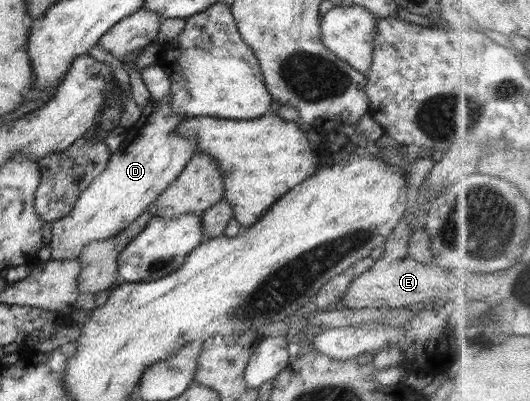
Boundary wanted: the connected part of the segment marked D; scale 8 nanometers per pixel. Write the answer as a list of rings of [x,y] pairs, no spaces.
[[[167,94],[160,101],[150,101],[142,110],[141,120],[133,127],[134,135],[130,136],[117,151],[109,156],[104,172],[94,178],[94,182],[79,194],[74,208],[61,219],[51,223],[51,239],[47,244],[54,260],[77,259],[82,249],[91,242],[109,239],[124,230],[131,222],[151,207],[151,204],[161,195],[184,170],[186,163],[194,156],[195,140],[180,136],[175,128],[186,122],[188,117],[176,115],[170,107],[171,94]]]

